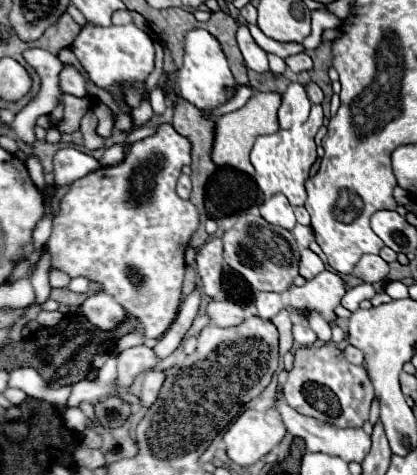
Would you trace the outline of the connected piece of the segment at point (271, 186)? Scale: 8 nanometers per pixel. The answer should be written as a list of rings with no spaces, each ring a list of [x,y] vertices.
[[[312,105],[310,117],[306,123],[302,123],[300,127],[294,127],[290,131],[278,131],[272,135],[264,135],[258,137],[254,143],[254,149],[250,153],[250,161],[256,169],[256,183],[260,187],[260,191],[264,193],[264,197],[272,197],[276,193],[284,193],[288,197],[288,201],[296,207],[296,205],[304,205],[308,193],[304,189],[304,181],[308,181],[310,177],[310,169],[312,165],[318,161],[318,145],[314,141],[318,129],[324,123],[324,111],[322,105]]]

